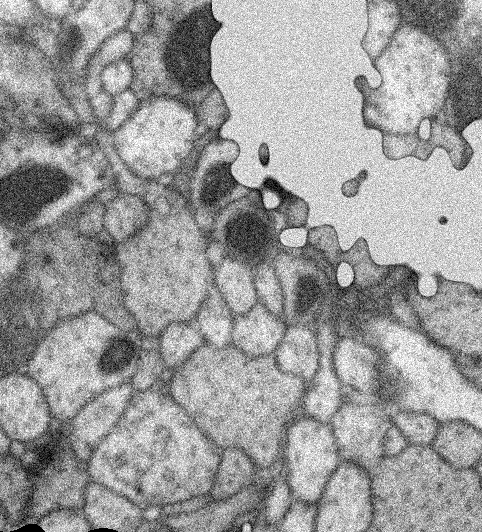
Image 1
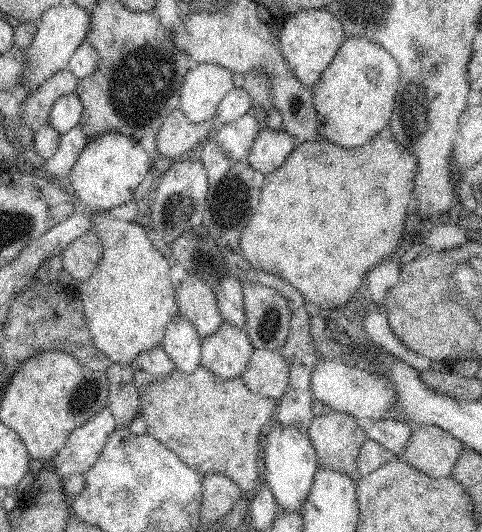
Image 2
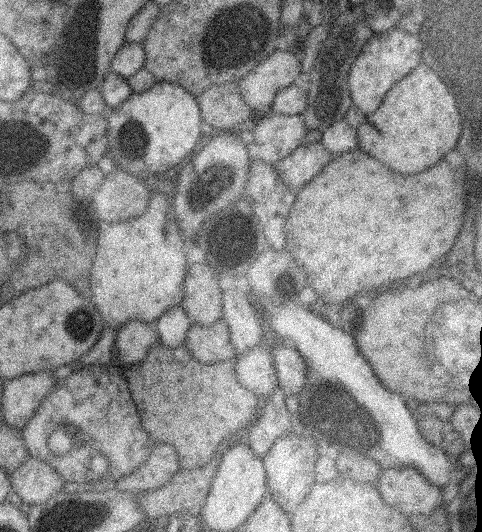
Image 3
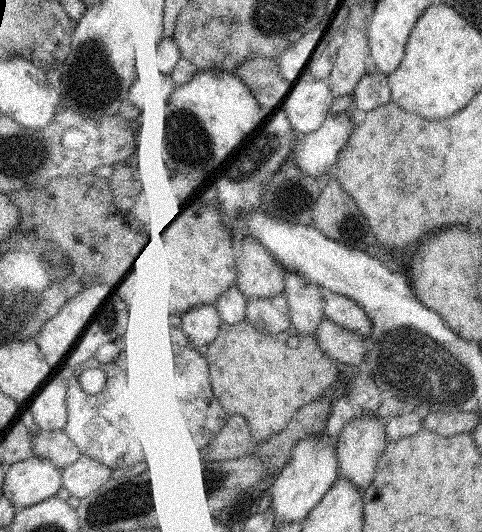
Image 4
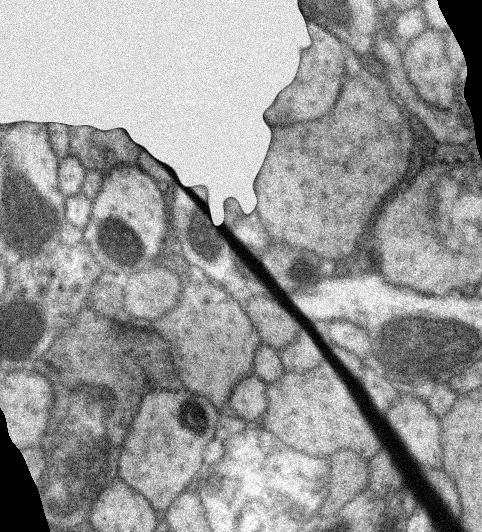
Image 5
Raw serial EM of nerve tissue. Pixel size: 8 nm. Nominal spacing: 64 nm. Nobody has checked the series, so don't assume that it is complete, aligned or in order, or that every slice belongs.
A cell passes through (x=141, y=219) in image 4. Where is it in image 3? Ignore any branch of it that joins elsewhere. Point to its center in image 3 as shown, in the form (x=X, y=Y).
(x=122, y=197)

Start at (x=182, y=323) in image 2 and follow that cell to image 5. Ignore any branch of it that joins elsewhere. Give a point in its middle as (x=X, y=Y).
(x=267, y=364)

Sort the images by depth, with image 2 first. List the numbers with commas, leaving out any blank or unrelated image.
2, 1, 3, 5, 4

